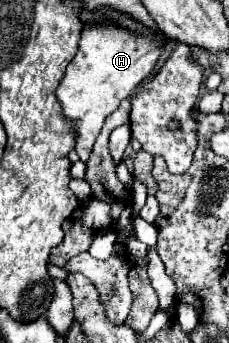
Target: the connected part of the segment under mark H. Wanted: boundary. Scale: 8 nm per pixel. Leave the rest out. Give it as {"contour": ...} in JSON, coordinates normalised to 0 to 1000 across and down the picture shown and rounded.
{"contour":[[[480,61],[376,73],[341,125],[341,155],[306,178],[245,265],[253,294],[271,294],[279,335],[349,341],[332,405],[332,446],[349,452],[349,469],[384,469],[463,341],[524,306],[533,289],[568,289],[585,259],[655,224],[699,160],[716,155],[716,125],[725,120],[699,108],[655,108],[629,96],[611,102]]]}

